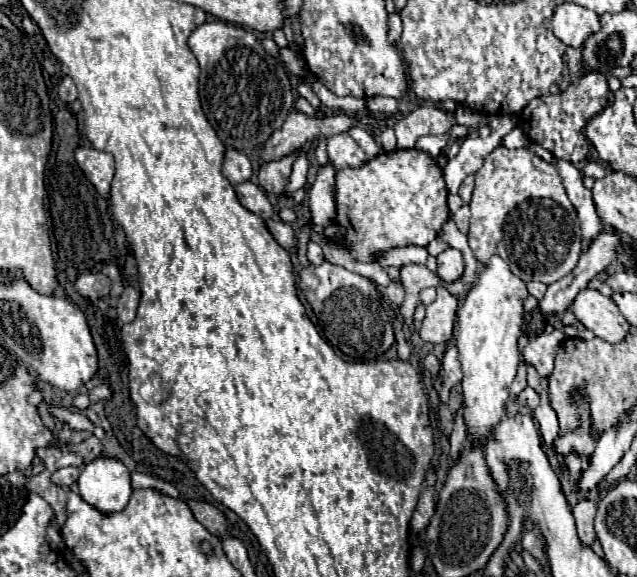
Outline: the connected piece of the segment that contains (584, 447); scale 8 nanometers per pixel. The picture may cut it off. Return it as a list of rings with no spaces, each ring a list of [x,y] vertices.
[[[583,400],[581,402],[581,410],[583,410],[583,424],[579,430],[567,434],[567,436],[559,436],[555,446],[557,446],[557,452],[567,456],[571,452],[581,452],[585,456],[591,456],[593,448],[595,448],[595,438],[591,436],[591,430],[589,430],[589,406],[587,402]]]

